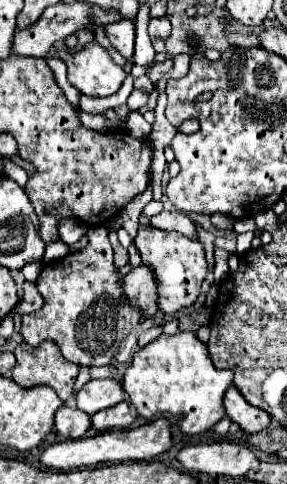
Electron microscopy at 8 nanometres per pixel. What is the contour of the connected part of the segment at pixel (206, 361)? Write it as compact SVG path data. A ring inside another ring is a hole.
M184 331L176 335L160 335L156 341L134 353L130 367L124 373L124 391L138 415L154 419L170 413L176 419L182 417L180 431L186 435L200 435L226 417L222 397L232 385L234 373L230 369L218 371L208 355L208 349L198 341L196 333Z

